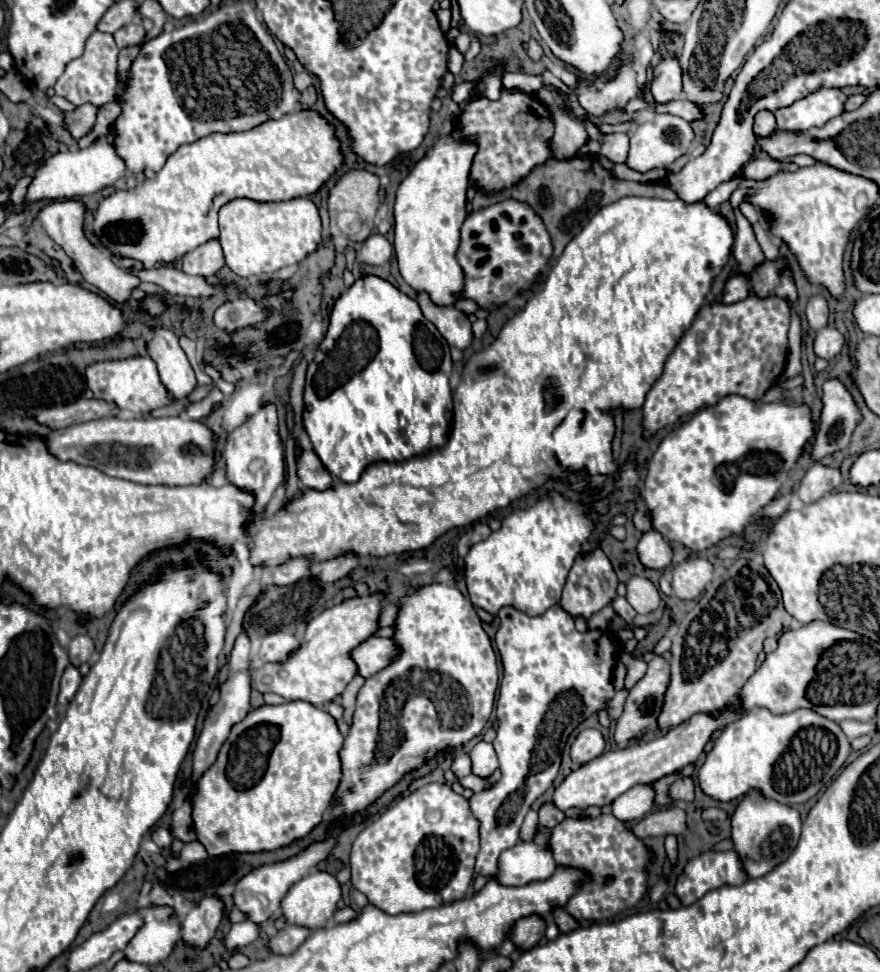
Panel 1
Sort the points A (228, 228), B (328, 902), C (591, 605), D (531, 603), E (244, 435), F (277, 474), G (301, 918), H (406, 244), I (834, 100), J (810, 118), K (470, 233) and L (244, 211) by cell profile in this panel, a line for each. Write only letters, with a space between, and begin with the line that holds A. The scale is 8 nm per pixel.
A L
B G
C
D
E F
H
I J
K

